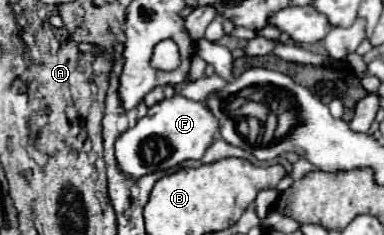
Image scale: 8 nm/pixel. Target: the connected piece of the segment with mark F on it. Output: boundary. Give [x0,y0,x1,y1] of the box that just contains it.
[116,94,218,180]

